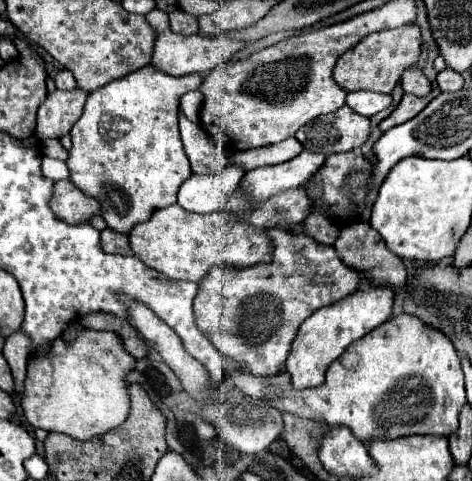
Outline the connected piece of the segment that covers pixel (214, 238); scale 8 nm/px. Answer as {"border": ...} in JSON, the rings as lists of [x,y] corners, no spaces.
{"border":[[[174,204],[152,214],[148,222],[140,222],[130,230],[130,248],[136,258],[146,266],[162,272],[174,280],[200,282],[212,266],[230,264],[246,268],[258,262],[268,262],[272,256],[272,244],[262,228],[254,228],[248,222],[240,222],[226,210],[210,214],[194,214]]]}

